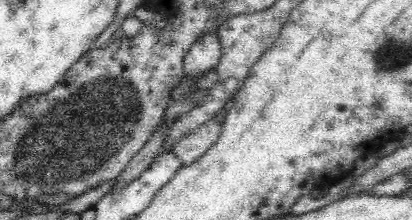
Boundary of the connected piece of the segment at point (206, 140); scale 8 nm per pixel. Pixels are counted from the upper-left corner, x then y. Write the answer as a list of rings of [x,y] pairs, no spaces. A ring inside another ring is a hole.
[[[217,121],[201,124],[181,139],[173,148],[172,153],[183,166],[190,166],[203,158],[207,151],[215,145],[221,135],[221,125]]]

